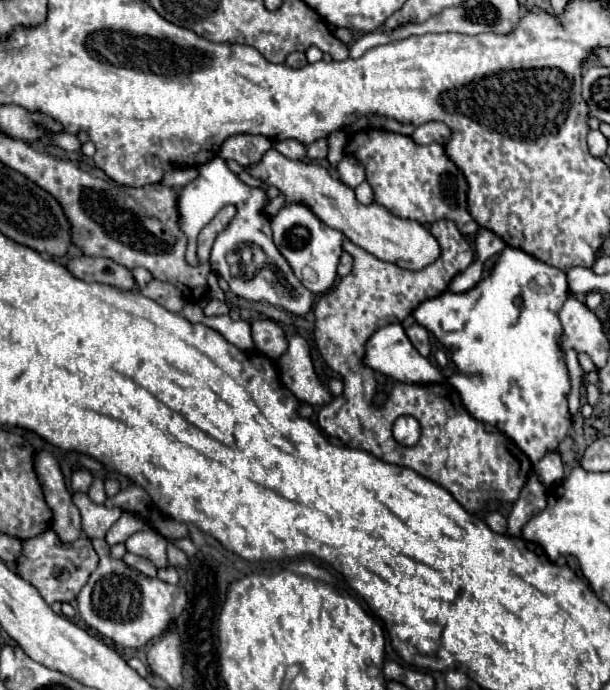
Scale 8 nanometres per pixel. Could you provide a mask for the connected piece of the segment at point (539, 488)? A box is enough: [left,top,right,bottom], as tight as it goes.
[509,472,547,536]

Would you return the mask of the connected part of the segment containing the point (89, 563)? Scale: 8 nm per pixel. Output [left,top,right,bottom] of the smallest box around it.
[17,530,99,604]

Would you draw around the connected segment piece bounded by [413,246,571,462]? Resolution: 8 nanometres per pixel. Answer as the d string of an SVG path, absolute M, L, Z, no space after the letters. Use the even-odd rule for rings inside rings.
M507 246L491 274L475 288L461 294L445 292L421 302L413 312L417 324L425 326L451 352L451 360L461 374L447 382L459 392L467 412L497 426L531 462L555 452L571 430L567 408L571 380L563 360L563 328L557 316L567 292L563 270ZM515 296L523 298L521 306L513 304Z

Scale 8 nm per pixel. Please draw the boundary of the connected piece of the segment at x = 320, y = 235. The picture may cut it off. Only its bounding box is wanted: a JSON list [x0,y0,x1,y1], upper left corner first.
[271,204,343,294]

